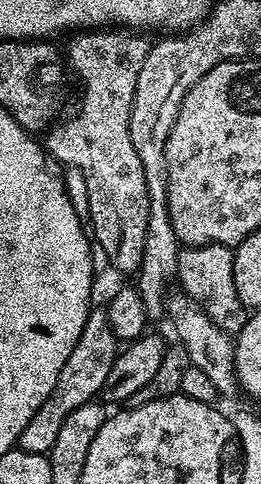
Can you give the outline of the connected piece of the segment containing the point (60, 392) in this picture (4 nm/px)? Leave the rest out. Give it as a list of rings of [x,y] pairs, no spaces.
[[[92,309],[75,348],[63,364],[59,380],[56,381],[51,396],[41,405],[39,412],[31,418],[27,428],[23,428],[17,446],[27,452],[48,455],[50,448],[55,444],[55,439],[59,437],[59,428],[63,428],[63,420],[67,420],[67,416],[75,412],[75,408],[87,404],[100,395],[118,352],[119,343],[111,332],[104,309]]]

